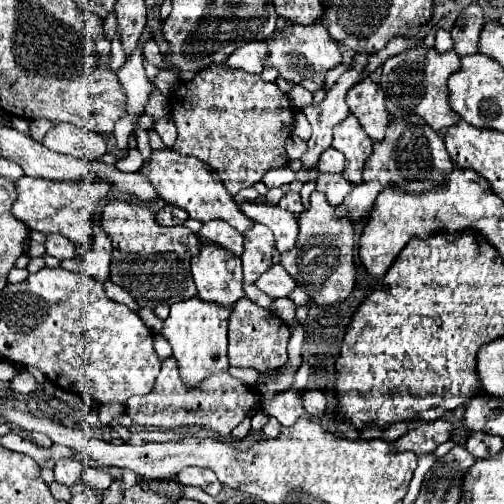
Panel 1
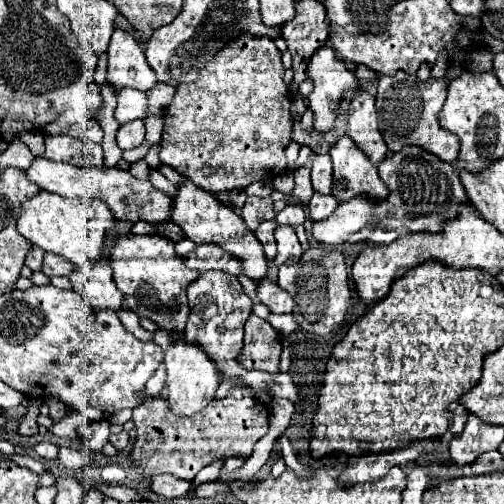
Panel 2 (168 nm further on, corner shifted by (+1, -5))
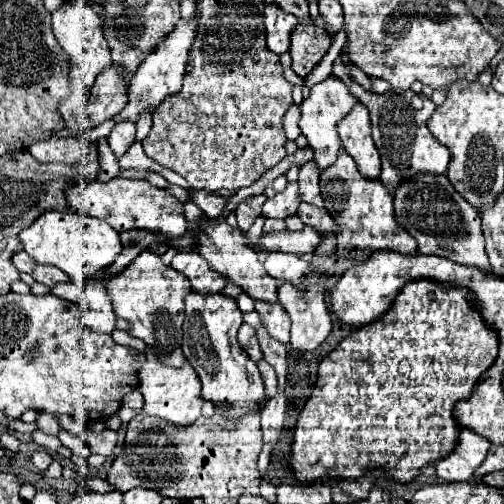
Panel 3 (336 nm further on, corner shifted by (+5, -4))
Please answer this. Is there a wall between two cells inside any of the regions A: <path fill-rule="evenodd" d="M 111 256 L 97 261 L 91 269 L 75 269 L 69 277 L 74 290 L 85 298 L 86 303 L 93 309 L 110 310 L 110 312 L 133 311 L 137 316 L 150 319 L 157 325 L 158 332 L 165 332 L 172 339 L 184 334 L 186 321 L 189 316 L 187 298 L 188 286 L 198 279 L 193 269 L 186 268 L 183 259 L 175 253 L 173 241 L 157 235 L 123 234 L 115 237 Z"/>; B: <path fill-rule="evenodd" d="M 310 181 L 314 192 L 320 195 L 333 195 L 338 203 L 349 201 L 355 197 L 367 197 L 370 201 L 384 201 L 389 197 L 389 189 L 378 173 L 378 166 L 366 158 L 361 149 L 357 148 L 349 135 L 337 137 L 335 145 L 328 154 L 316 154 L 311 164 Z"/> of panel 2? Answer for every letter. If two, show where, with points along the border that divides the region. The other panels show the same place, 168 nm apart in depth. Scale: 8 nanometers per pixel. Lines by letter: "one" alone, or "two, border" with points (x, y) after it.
A: two, border (107, 257), (113, 284), (122, 296), (122, 308)
B: two, border (328, 153), (332, 173), (331, 193)

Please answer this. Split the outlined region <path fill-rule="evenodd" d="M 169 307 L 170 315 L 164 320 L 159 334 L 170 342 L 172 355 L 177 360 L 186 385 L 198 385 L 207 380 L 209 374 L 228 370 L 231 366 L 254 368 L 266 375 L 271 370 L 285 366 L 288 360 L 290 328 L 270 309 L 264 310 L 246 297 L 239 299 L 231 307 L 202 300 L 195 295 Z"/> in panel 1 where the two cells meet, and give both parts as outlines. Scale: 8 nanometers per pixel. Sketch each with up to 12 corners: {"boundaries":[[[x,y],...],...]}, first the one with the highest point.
{"boundaries":[[[198,295],[169,307],[159,334],[183,382],[228,370],[233,307]],[[243,297],[227,328],[230,367],[262,375],[288,360],[291,330]]]}

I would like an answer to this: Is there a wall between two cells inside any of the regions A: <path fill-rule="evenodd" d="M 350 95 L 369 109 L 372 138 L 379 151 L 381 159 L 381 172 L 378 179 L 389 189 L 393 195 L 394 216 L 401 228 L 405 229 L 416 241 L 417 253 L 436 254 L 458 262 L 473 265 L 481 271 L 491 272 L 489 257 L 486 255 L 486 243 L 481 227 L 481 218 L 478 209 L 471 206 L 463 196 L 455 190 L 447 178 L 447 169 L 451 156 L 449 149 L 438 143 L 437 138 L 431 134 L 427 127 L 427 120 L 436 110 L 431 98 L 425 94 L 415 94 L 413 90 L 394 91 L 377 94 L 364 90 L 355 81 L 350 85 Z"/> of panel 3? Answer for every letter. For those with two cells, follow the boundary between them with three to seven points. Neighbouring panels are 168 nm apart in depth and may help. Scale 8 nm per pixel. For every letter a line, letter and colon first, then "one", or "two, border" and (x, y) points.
A: two, border (445, 175), (426, 171), (414, 174), (410, 178), (403, 179), (394, 188), (392, 193)

